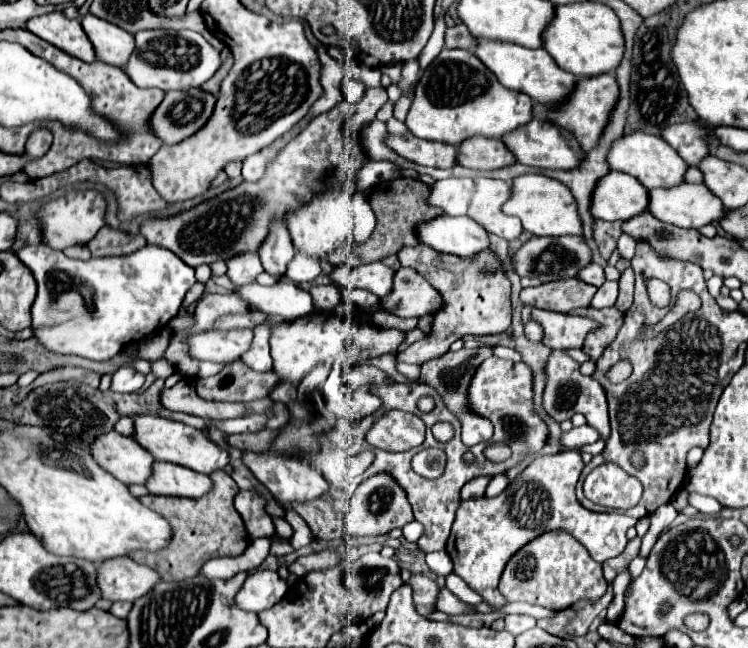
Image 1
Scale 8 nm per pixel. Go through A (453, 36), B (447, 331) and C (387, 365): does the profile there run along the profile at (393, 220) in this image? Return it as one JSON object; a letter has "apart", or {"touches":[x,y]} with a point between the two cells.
{"A":"apart","B":{"touches":[407,246]},"C":"apart"}

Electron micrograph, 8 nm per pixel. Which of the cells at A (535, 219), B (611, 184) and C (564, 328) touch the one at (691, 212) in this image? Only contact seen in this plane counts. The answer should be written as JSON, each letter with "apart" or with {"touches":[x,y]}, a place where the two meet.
{"A":"apart","B":{"touches":[649,201]},"C":"apart"}

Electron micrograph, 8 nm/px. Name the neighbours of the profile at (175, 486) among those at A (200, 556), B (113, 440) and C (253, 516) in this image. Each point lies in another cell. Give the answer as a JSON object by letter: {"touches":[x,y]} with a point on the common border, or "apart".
{"A":{"touches":[183,496]},"B":{"touches":[152,473]},"C":"apart"}

